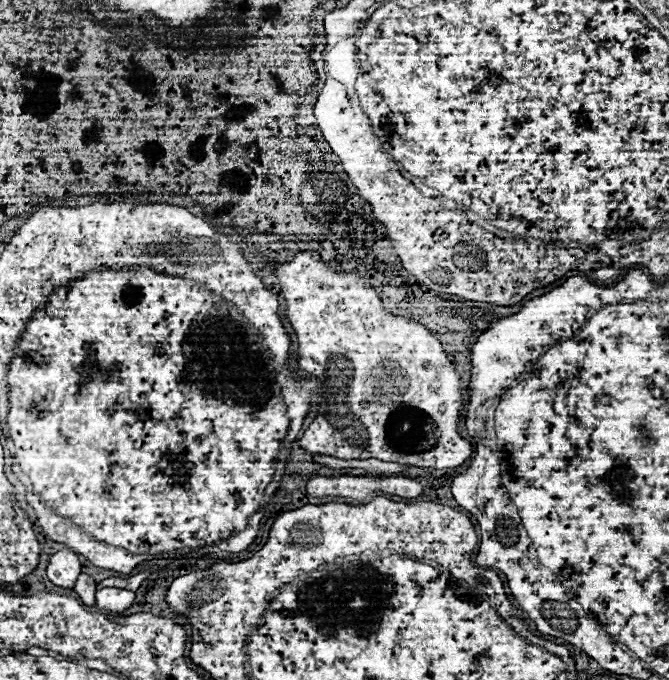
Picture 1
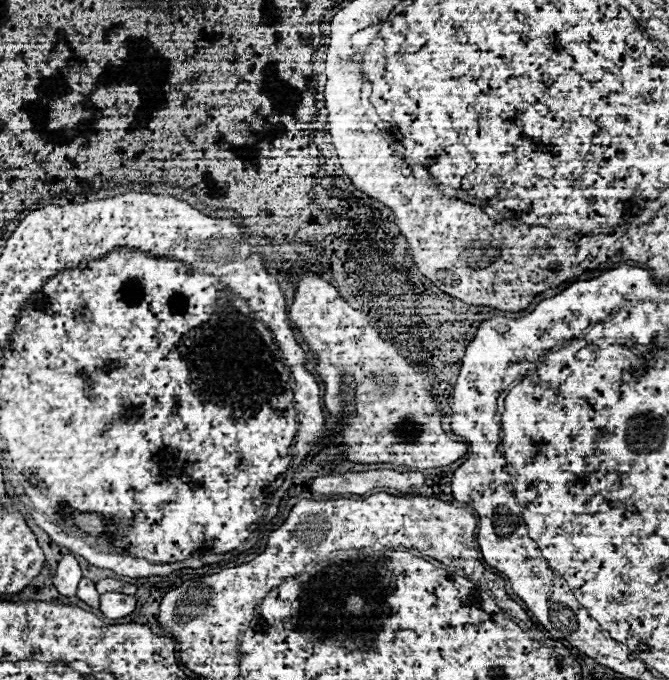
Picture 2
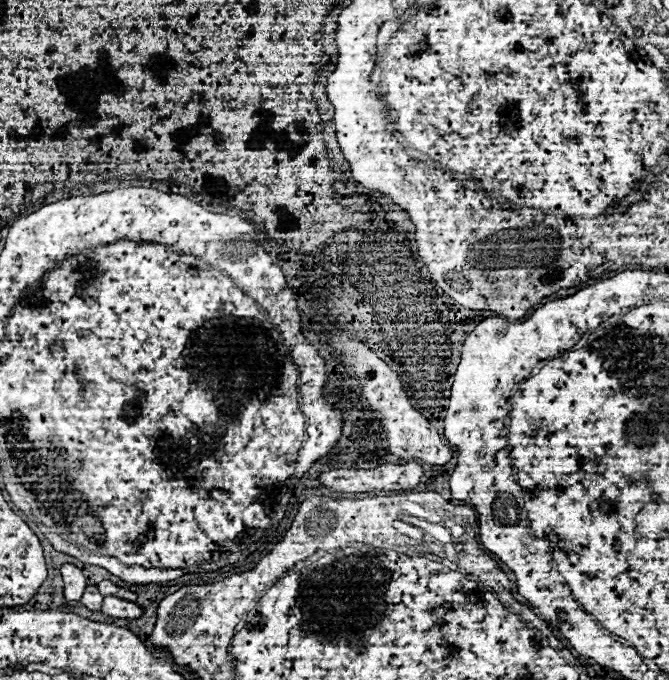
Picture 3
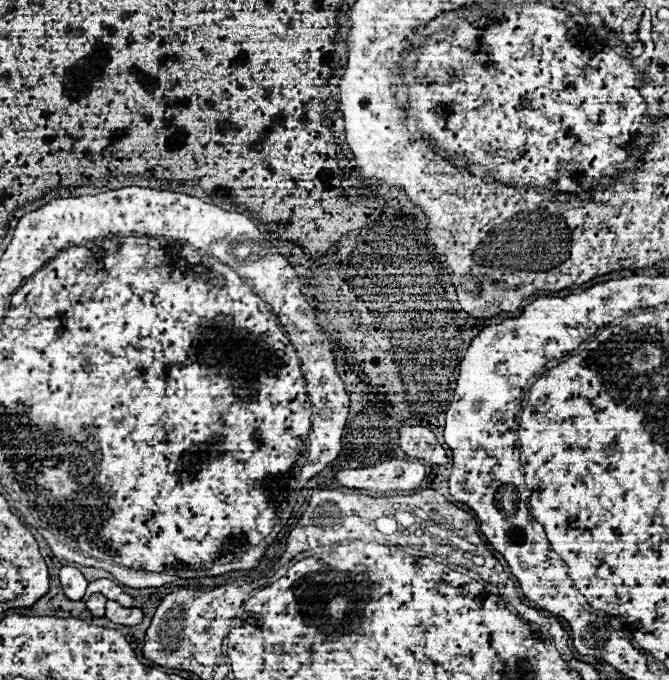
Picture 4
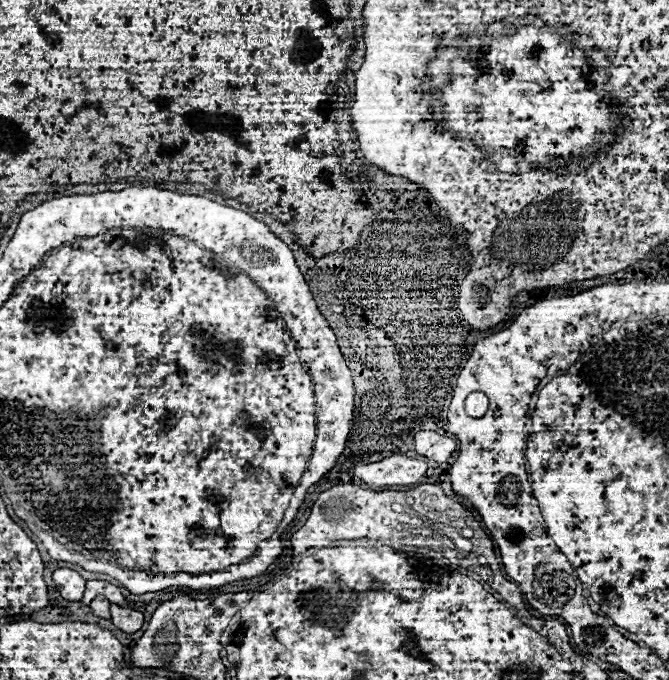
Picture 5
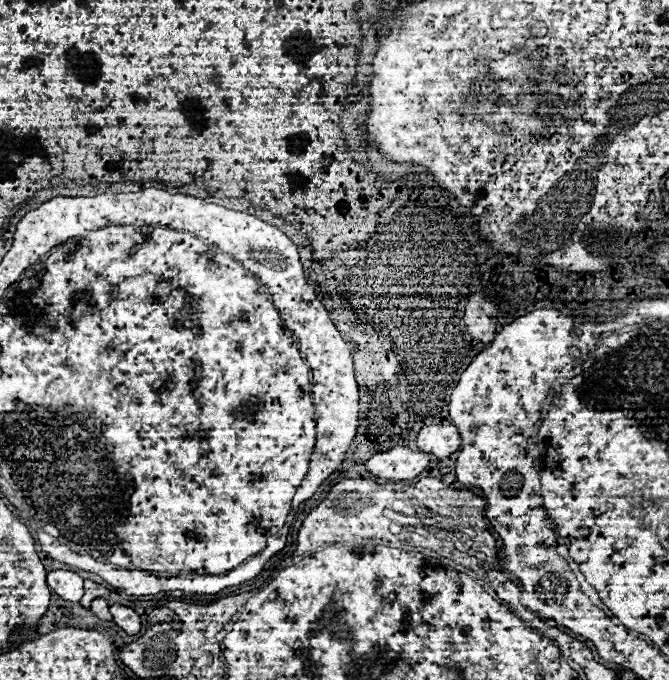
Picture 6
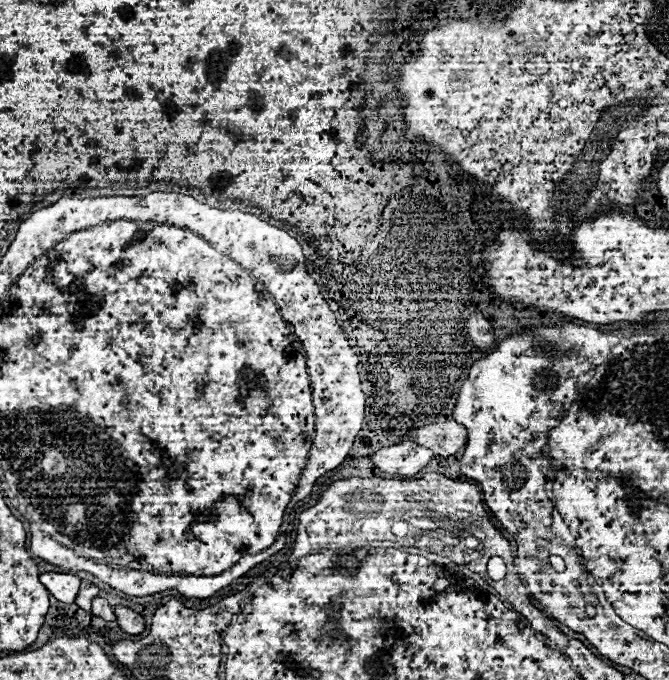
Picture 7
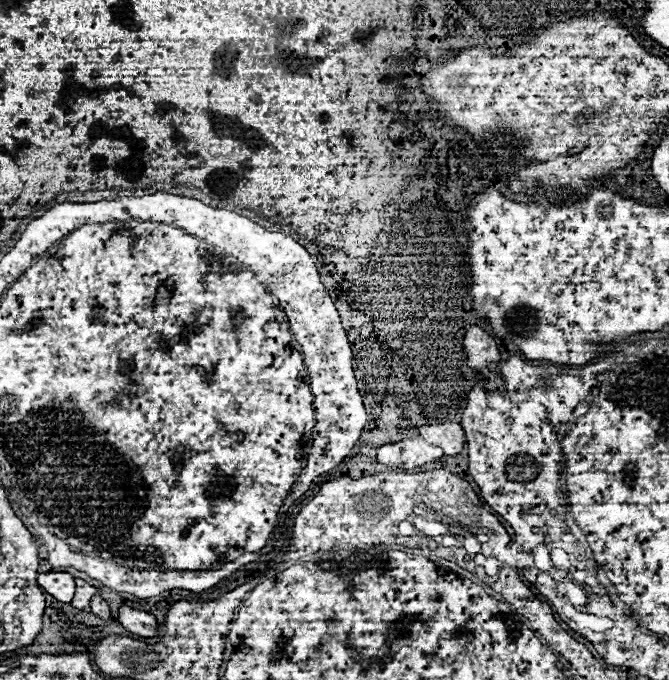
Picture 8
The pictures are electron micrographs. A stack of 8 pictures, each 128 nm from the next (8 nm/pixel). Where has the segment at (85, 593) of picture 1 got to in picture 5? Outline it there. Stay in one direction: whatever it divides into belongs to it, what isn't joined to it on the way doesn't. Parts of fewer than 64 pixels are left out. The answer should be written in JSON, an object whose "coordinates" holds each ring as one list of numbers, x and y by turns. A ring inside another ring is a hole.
{"coordinates":[[96,596,96,598,92,600,92,604,90,604,92,612,94,612,96,616,100,616,100,618,110,618,108,606,110,606,110,602,108,602,104,596]]}

